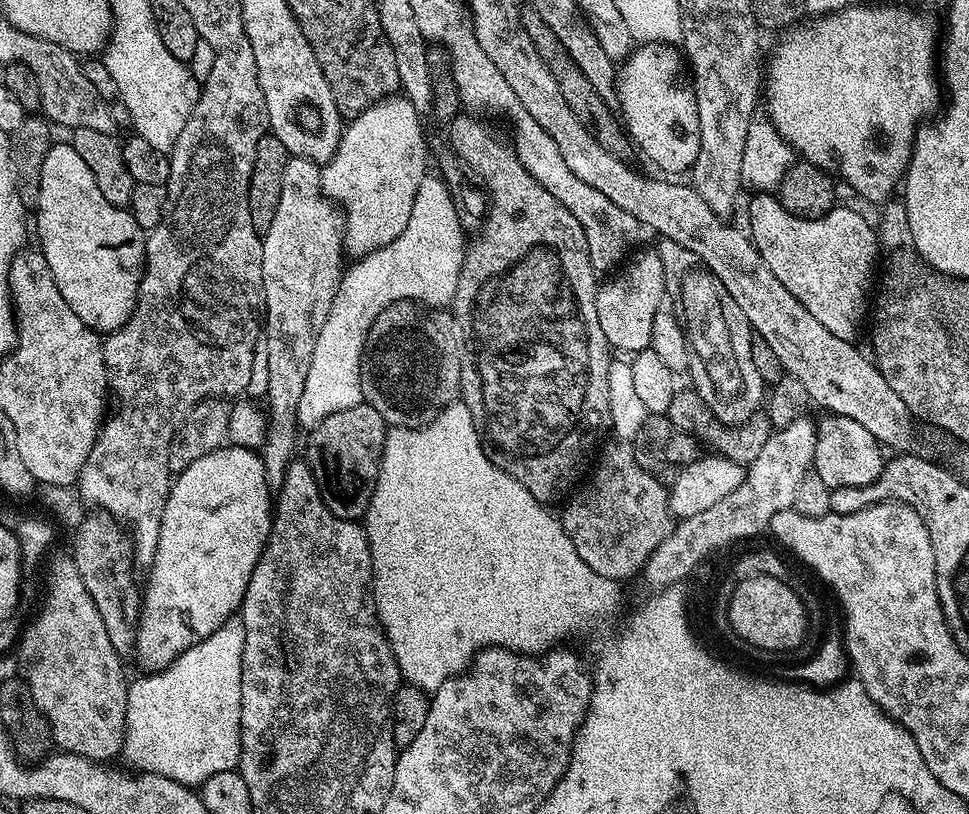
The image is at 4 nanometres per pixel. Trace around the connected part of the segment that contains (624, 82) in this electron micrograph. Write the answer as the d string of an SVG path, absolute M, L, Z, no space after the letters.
M640 44L633 47L627 60L618 68L618 94L620 90L620 110L623 127L633 145L653 164L661 168L661 173L687 173L698 158L700 131L698 130L698 110L696 96L693 94L689 81L680 71L685 71L686 60L679 47L670 44Z

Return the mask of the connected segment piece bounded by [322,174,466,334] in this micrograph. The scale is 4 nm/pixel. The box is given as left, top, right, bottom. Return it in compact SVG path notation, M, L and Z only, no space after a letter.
M425 174L422 186L418 186L418 194L414 194L414 208L410 210L410 222L406 222L406 230L402 230L402 234L398 234L394 242L347 265L340 278L340 289L337 290L334 302L330 306L326 326L322 326L322 334L346 334L350 327L350 314L367 314L372 308L372 291L377 287L382 290L402 290L417 304L430 308L444 308L451 305L458 290L458 274L462 270L466 251L464 236L466 230L458 222L456 200L453 199L448 185L439 175Z

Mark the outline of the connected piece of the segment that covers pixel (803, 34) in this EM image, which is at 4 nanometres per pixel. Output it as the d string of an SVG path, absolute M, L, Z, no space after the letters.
M853 2L846 8L840 8L828 15L813 19L810 22L813 24L804 23L797 23L787 29L781 35L784 37L773 46L772 53L769 56L767 53L766 67L762 72L762 100L763 103L768 103L766 115L778 130L778 134L782 134L784 141L791 146L797 157L824 169L829 174L835 174L841 181L848 183L853 188L855 195L860 200L862 198L869 200L872 204L879 205L895 193L892 192L895 188L897 191L901 187L912 157L912 143L916 141L916 129L941 107L942 84L937 76L938 45L942 40L941 25L939 28L935 18L927 16L924 12L911 12L908 8L895 8L892 4L859 4L859 2Z

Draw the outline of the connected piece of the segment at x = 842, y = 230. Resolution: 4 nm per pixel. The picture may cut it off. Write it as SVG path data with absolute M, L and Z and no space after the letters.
M756 194L748 204L748 224L746 231L752 238L752 244L758 250L762 262L770 266L770 274L830 330L837 338L855 341L860 327L865 327L866 317L870 312L870 293L874 288L874 277L878 272L878 241L876 229L871 219L867 220L852 206L834 206L825 216L813 220L798 218L780 205L779 199L772 194Z

